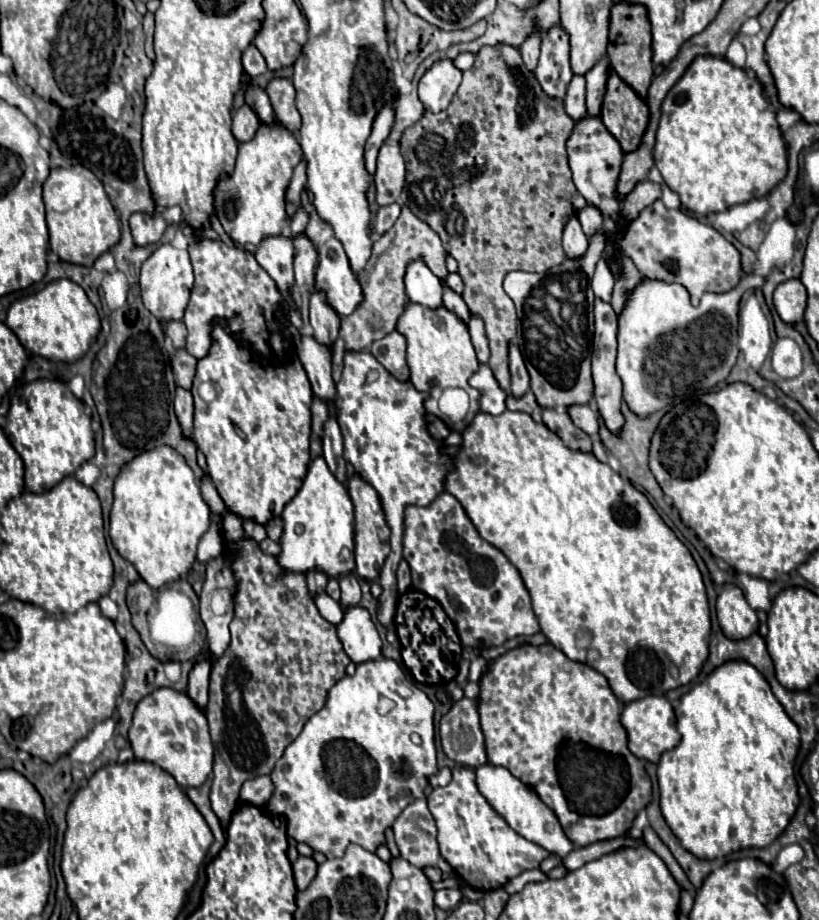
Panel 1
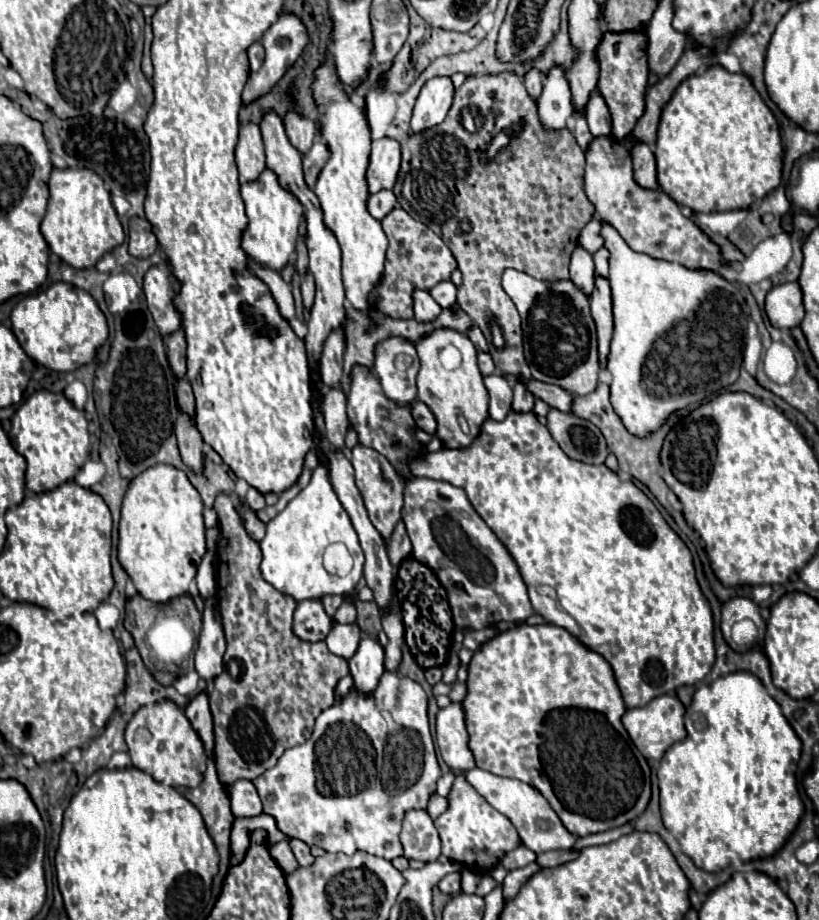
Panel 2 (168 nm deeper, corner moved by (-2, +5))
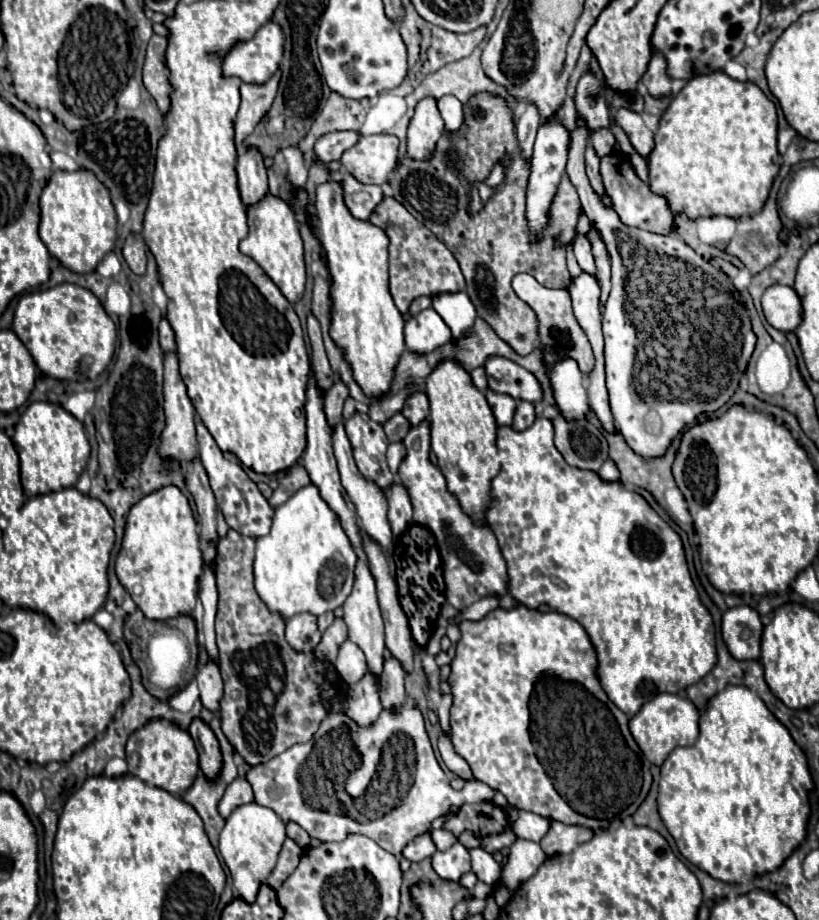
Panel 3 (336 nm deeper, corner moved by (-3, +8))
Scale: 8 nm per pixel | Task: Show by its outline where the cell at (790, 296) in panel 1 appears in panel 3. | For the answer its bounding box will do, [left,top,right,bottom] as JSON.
[761,284,803,332]

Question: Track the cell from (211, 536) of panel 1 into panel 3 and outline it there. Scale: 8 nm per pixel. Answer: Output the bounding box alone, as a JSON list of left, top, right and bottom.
[199,566,219,665]

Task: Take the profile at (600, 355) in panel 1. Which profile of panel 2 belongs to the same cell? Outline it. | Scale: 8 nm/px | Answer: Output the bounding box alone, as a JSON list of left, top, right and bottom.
[590,277,614,367]

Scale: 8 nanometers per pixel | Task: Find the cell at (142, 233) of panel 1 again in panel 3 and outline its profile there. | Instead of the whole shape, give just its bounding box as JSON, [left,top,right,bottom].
[123,234,147,276]

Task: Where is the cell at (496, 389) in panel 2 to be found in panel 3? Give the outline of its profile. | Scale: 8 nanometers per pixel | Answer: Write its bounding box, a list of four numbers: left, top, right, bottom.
[487,390,517,426]

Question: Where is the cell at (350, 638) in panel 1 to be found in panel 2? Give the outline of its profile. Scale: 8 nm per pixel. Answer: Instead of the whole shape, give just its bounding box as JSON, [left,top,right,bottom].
[350,637,384,693]

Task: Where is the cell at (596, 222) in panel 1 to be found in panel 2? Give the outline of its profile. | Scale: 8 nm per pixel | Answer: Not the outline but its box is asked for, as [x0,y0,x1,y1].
[578,217,604,253]

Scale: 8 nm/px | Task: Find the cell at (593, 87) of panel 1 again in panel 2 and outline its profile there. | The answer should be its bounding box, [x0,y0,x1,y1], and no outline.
[586,91,610,135]

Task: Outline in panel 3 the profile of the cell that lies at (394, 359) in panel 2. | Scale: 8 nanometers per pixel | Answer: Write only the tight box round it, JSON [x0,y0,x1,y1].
[383,414,411,442]

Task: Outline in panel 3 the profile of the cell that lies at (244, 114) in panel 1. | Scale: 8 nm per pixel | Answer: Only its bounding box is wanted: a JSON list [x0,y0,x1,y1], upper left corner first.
[237,150,267,208]

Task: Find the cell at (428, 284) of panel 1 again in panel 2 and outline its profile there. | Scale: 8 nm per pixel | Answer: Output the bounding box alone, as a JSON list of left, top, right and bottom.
[414,289,442,321]

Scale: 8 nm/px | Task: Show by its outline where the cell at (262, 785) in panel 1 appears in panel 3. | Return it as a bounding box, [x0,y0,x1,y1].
[219,776,253,818]

